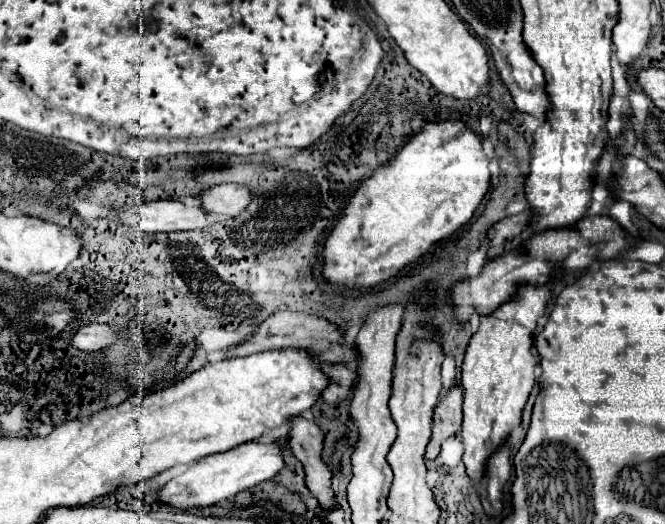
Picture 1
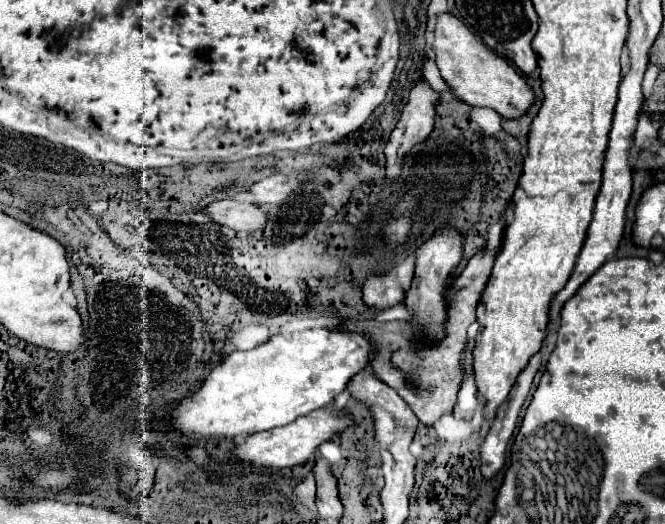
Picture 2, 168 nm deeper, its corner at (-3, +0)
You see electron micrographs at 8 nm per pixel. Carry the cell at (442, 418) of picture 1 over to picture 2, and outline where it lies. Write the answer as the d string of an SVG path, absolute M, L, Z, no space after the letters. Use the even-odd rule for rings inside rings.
M478 252L468 260L466 268L460 276L454 278L452 286L446 290L446 322L444 322L444 338L432 344L410 342L408 336L418 336L418 328L412 320L396 320L396 322L378 322L378 320L362 320L356 324L344 324L342 330L364 330L370 340L376 344L376 356L372 358L372 366L382 382L398 392L398 396L414 410L420 422L432 426L442 414L452 412L456 404L456 392L460 388L460 352L466 344L466 330L476 320L476 304L480 294L488 282L492 270L494 254Z

